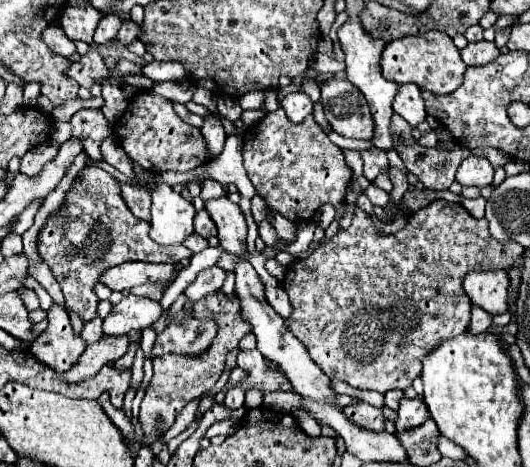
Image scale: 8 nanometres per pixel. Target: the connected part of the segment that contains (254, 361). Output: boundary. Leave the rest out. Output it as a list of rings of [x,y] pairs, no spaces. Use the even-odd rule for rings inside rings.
[[[241,350],[239,352],[239,368],[247,374],[239,386],[243,388],[243,392],[259,390],[263,394],[281,390],[281,392],[293,392],[293,386],[287,382],[287,378],[275,370],[269,368],[261,356],[261,352],[257,350]]]

